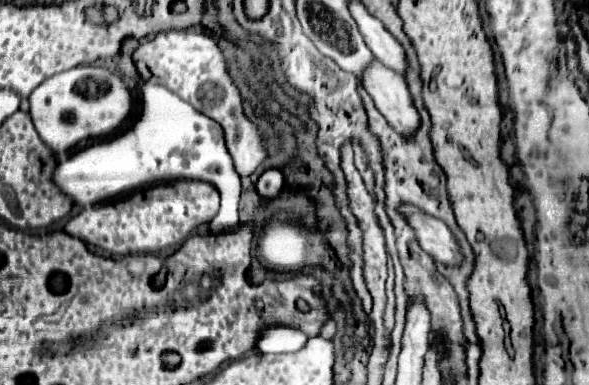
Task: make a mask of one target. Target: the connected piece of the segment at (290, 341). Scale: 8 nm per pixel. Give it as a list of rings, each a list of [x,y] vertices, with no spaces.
[[[267,328],[263,330],[257,348],[261,352],[299,352],[307,344],[307,336],[295,328]]]

